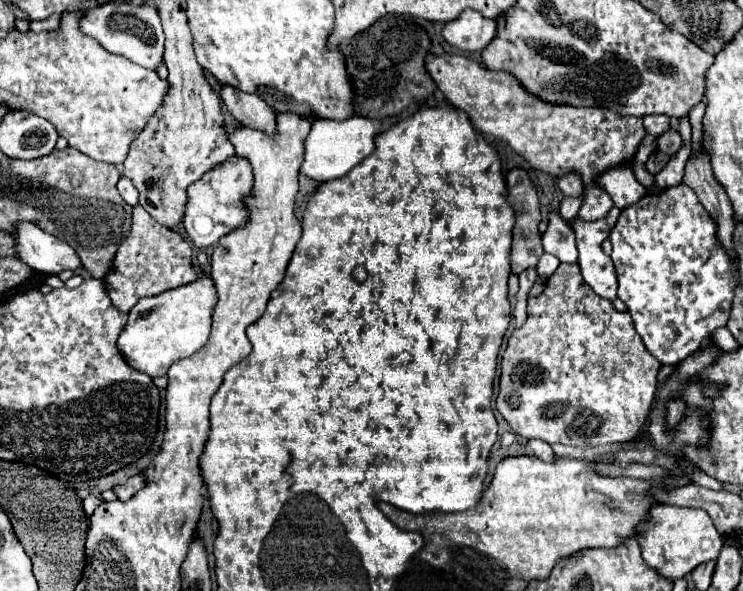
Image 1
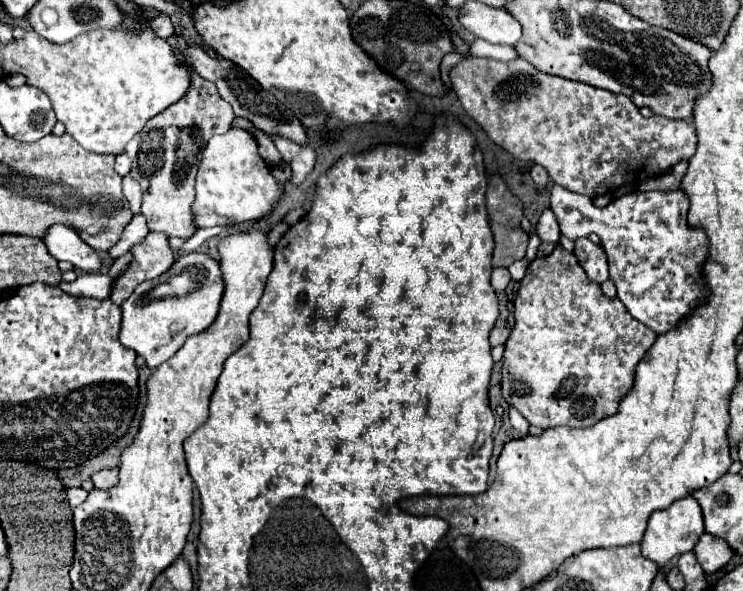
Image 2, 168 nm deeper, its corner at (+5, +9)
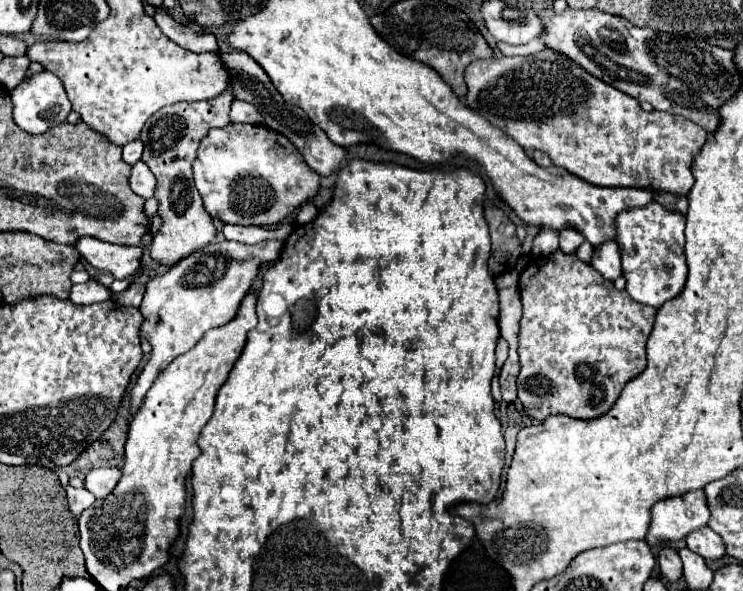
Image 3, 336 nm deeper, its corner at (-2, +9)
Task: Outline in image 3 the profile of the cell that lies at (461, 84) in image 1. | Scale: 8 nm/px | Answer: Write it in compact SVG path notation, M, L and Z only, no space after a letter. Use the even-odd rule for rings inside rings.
M541 50L539 54L535 56L527 56L527 58L521 58L521 56L513 56L513 58L507 58L507 56L493 56L493 58L487 58L487 60L475 60L467 66L465 70L465 84L469 88L467 92L467 104L477 110L481 116L485 116L493 126L501 128L507 136L511 136L517 144L521 144L521 148L531 154L535 150L541 150L545 154L549 154L549 158L553 160L555 166L559 168L565 168L567 172L575 174L577 178L585 178L585 182L591 182L595 186L631 186L631 188L647 188L647 190L667 190L667 192L673 192L673 194L689 194L691 186L693 186L693 174L691 174L691 164L693 164L693 158L695 154L701 150L701 146L705 144L707 140L707 130L703 130L701 126L693 124L691 120L683 118L683 116L673 116L673 114L667 114L667 112L659 112L659 110L653 110L653 112L643 112L639 102L627 94L623 94L621 90L601 82L599 78L587 74L583 68L579 68L575 62L571 62L569 58L553 52L553 50Z

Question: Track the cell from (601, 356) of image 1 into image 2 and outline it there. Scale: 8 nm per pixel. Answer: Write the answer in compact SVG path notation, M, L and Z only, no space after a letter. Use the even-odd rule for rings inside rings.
M556 246L552 250L552 254L536 258L528 264L526 276L520 280L520 288L516 292L514 298L514 312L516 312L516 326L510 334L510 338L506 340L506 350L504 350L504 366L502 366L502 396L508 404L512 404L530 424L546 430L546 428L556 428L556 426L568 426L568 428L584 428L584 426L592 426L594 422L598 422L600 418L612 416L618 410L620 400L624 398L624 392L628 392L634 384L634 372L636 366L640 362L640 358L644 358L646 350L652 346L652 342L656 340L656 332L652 332L648 326L644 326L642 322L636 322L628 310L624 308L624 304L618 298L606 298L600 290L600 284L592 282L586 272L582 270L578 258L574 256L574 252L564 250L562 246Z

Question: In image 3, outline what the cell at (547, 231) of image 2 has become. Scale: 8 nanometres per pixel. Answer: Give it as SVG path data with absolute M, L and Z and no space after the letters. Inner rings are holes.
M541 230L533 240L531 256L549 256L559 250L559 234L555 230Z

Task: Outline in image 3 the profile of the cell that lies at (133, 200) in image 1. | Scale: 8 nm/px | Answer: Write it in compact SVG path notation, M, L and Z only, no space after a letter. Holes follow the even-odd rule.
M133 140L133 142L129 142L129 144L123 146L123 160L129 162L129 164L133 166L135 162L139 162L141 152L143 152L143 144L141 144L141 140Z

